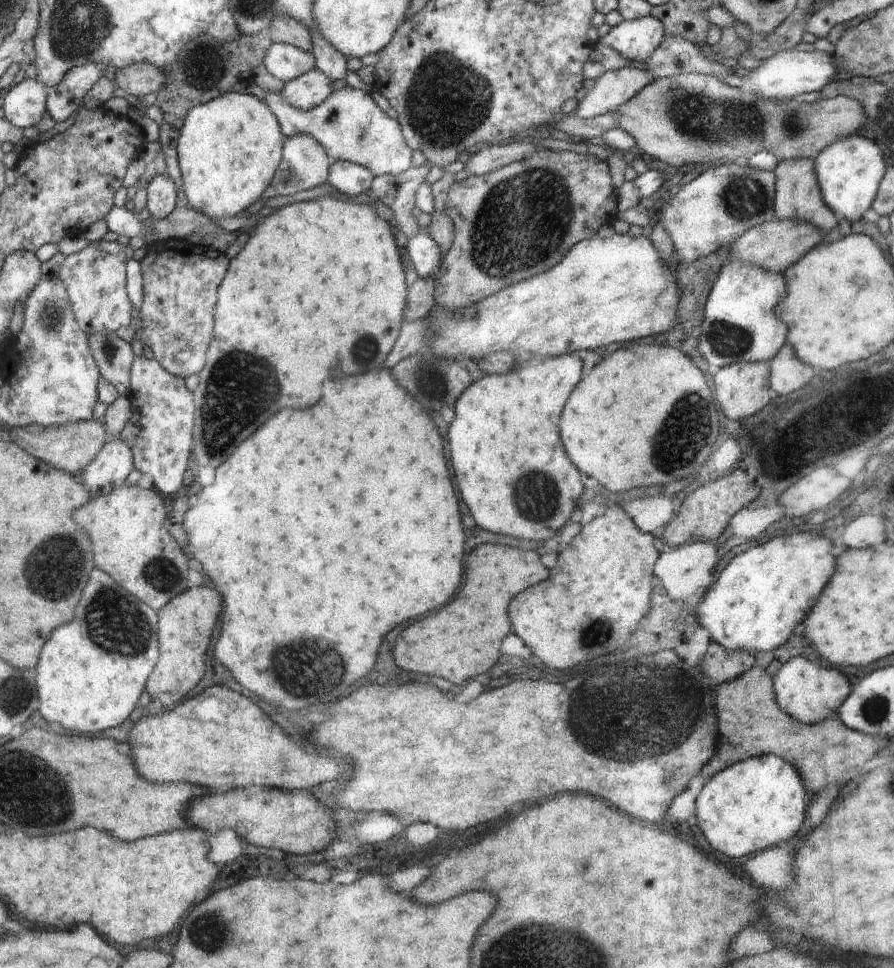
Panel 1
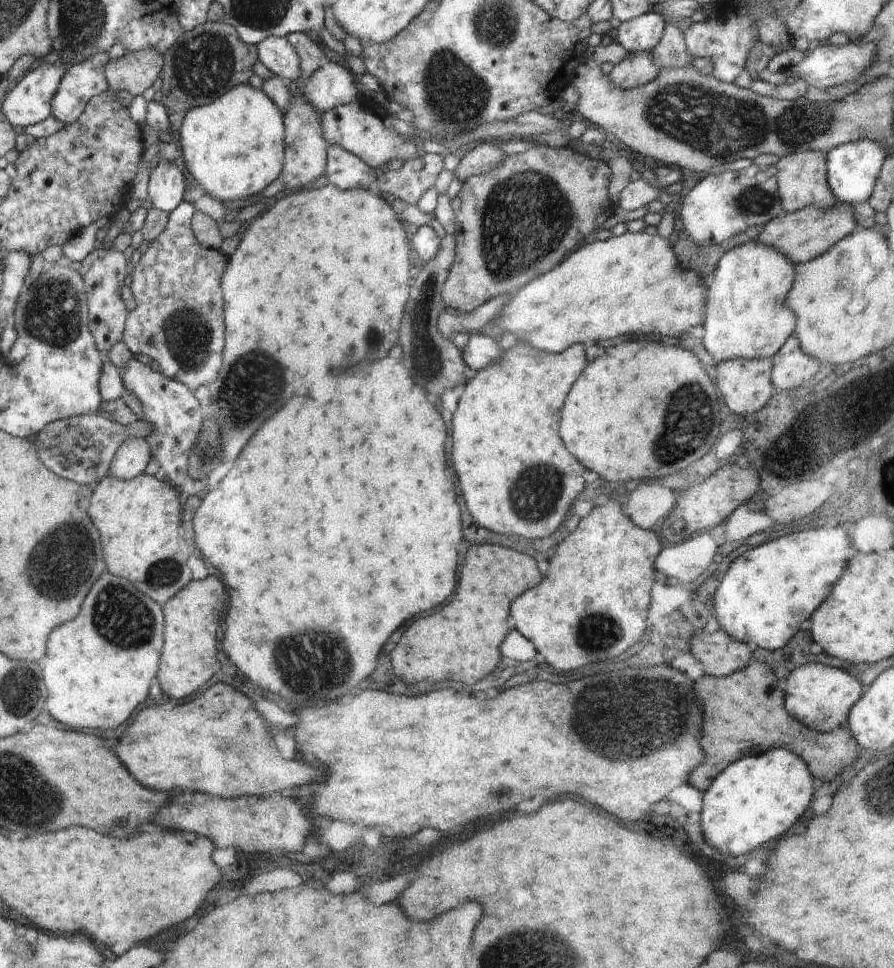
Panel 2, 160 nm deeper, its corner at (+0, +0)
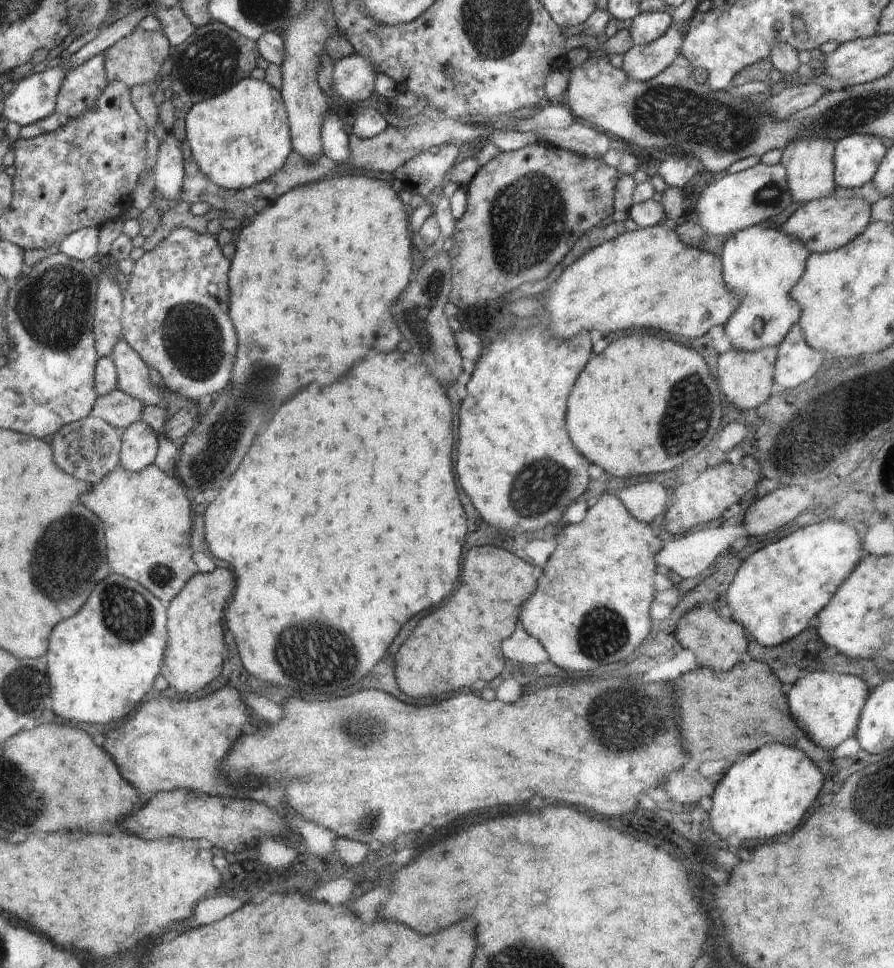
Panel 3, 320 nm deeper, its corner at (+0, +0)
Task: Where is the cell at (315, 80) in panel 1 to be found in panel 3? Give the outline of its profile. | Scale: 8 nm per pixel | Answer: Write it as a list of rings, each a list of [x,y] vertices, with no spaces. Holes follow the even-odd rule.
[[[358,53],[336,60],[333,70],[336,96],[348,104],[370,98],[377,73],[373,62]]]

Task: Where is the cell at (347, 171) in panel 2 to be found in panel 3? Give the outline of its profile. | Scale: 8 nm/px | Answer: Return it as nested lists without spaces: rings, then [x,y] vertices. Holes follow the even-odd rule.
[[[331,107],[322,124],[323,155],[334,162],[348,163],[350,158],[350,135],[344,131],[344,122]]]

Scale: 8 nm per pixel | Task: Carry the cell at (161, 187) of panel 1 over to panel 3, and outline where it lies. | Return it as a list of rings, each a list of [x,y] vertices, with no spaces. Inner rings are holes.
[[[170,132],[159,144],[159,151],[154,166],[156,177],[156,191],[160,191],[166,198],[174,198],[182,188],[184,180],[185,158],[181,149],[181,142]]]

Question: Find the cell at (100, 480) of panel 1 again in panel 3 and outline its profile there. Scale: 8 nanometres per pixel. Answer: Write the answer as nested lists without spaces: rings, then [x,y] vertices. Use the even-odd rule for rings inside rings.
[[[133,422],[120,435],[119,462],[125,469],[138,472],[154,462],[159,438],[147,422]]]

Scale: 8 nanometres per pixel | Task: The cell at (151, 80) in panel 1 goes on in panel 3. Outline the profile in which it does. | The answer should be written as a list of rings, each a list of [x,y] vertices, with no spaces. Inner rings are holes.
[[[140,27],[136,28],[128,36],[117,40],[103,52],[107,82],[122,81],[130,88],[144,83],[152,85],[152,80],[157,80],[162,64],[170,54],[168,50],[170,50],[170,43],[162,31],[147,31]]]

